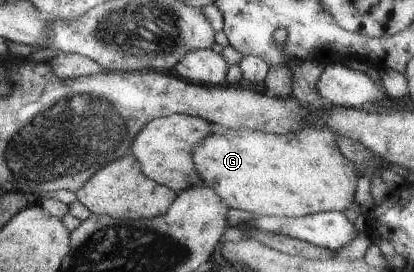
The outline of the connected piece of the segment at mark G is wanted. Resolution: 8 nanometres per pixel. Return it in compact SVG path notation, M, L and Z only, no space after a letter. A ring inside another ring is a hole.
M305 121L305 123L307 126L304 129L299 129L298 133L291 133L290 135L275 135L274 133L263 133L241 128L226 129L220 133L214 132L201 143L195 145L195 148L191 152L195 167L198 169L199 175L202 175L203 181L211 184L211 187L214 187L214 190L220 195L223 202L230 208L239 208L254 215L269 217L301 217L316 213L325 213L326 211L343 213L344 210L349 210L354 202L359 177L354 169L355 164L340 152L337 145L338 138L326 126L312 126L311 121Z

